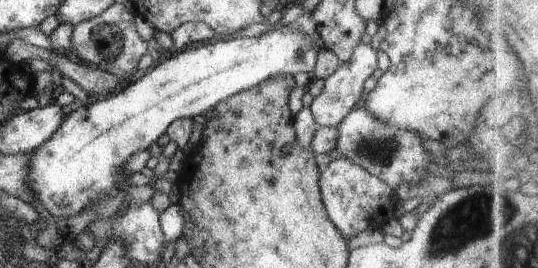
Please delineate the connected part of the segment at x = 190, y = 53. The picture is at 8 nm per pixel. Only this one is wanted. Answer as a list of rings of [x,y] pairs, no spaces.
[[[276,25],[271,28],[264,28],[258,37],[238,37],[233,40],[219,40],[218,42],[211,41],[209,44],[203,44],[203,46],[191,46],[185,48],[180,52],[174,52],[173,56],[163,63],[159,64],[151,72],[147,72],[144,76],[141,76],[136,82],[133,82],[125,89],[121,89],[119,94],[111,93],[107,96],[94,98],[88,105],[84,104],[77,108],[77,110],[69,113],[65,120],[58,126],[58,129],[50,136],[41,146],[38,146],[33,152],[32,157],[28,162],[27,180],[32,196],[37,199],[44,209],[47,210],[48,216],[54,219],[67,218],[69,216],[75,216],[87,208],[91,208],[93,204],[107,198],[107,196],[115,196],[120,190],[125,190],[129,186],[129,179],[126,170],[123,165],[135,152],[141,150],[148,150],[149,146],[153,144],[162,134],[165,134],[166,128],[175,119],[200,119],[205,113],[215,106],[218,102],[221,102],[224,98],[227,98],[233,93],[247,90],[249,87],[255,86],[257,83],[263,82],[266,78],[271,78],[273,75],[294,75],[296,72],[307,72],[311,74],[312,69],[316,63],[316,57],[319,47],[316,49],[312,45],[312,38],[303,34],[302,32],[292,30],[288,26]]]

